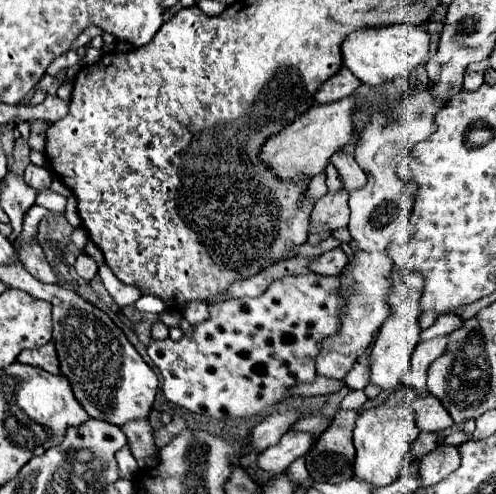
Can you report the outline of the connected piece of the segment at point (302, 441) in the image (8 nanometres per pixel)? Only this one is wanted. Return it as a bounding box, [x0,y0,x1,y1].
[258,432,312,476]

